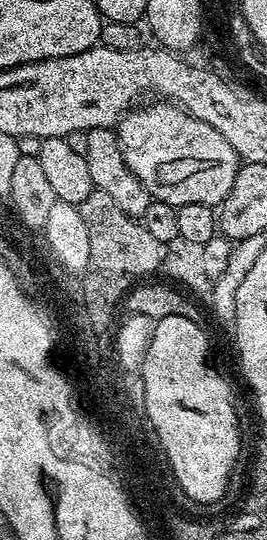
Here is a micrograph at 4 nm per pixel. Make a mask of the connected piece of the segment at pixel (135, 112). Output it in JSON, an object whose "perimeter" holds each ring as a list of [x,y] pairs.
{"perimeter":[[[172,102],[153,103],[157,104],[134,107],[116,125],[117,141],[127,166],[152,199],[167,202],[172,208],[191,202],[220,205],[231,190],[231,182],[235,182],[239,167],[235,150],[219,130],[196,120],[184,108]]]}

